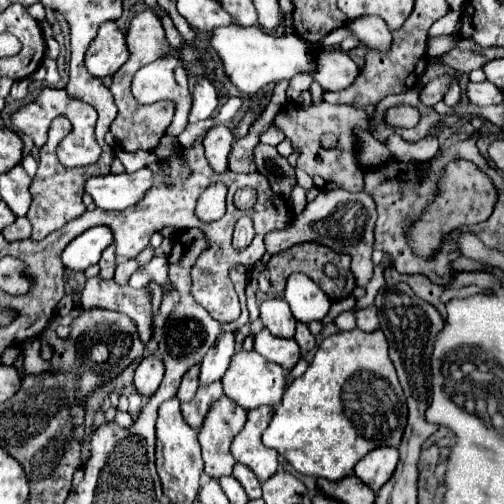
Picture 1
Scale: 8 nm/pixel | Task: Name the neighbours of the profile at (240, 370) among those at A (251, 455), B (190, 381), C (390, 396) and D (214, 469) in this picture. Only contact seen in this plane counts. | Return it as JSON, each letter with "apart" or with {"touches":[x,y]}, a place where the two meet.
{"A":{"touches":[261,405]},"B":"apart","C":{"touches":[282,396]},"D":{"touches":[235,402]}}

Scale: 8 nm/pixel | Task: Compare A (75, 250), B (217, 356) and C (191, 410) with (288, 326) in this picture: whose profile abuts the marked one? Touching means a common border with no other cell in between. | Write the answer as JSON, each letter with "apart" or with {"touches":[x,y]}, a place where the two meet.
{"A":"apart","B":"apart","C":"apart"}

